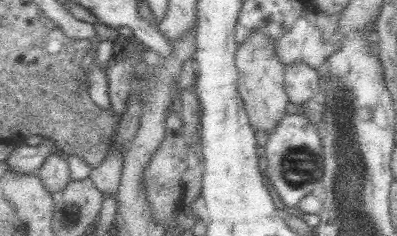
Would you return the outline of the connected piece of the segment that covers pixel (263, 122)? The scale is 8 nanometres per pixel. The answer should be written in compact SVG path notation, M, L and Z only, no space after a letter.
M261 30L251 32L251 35L237 48L235 63L239 70L237 87L243 98L249 123L254 131L262 130L272 134L285 117L289 96L286 94L285 66L281 63L275 49L275 42Z

